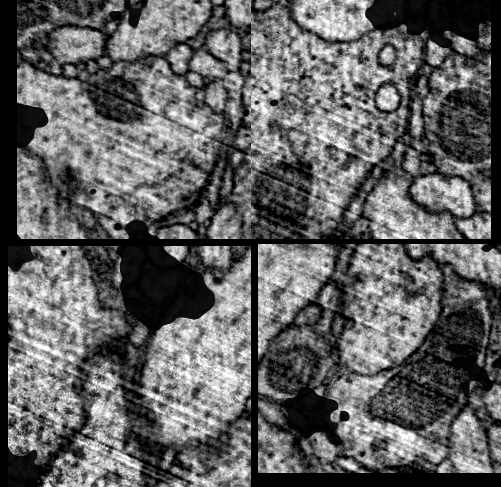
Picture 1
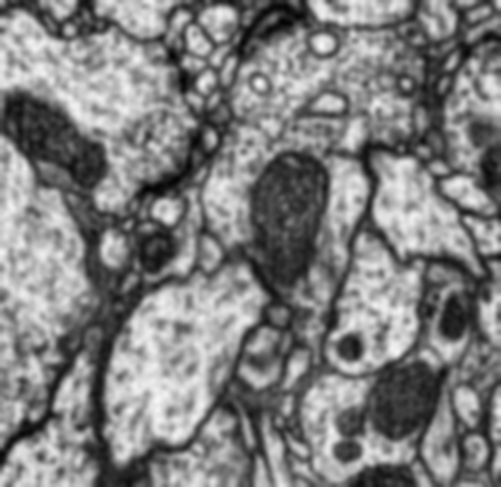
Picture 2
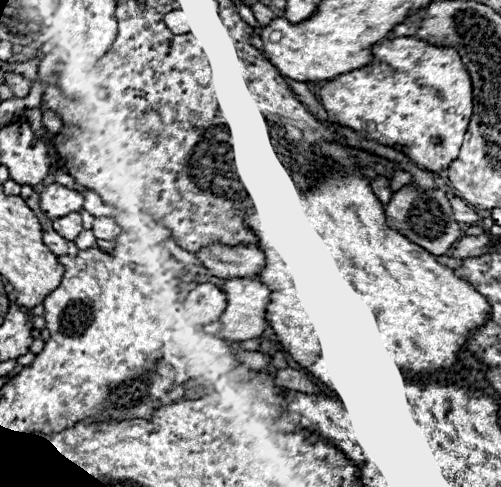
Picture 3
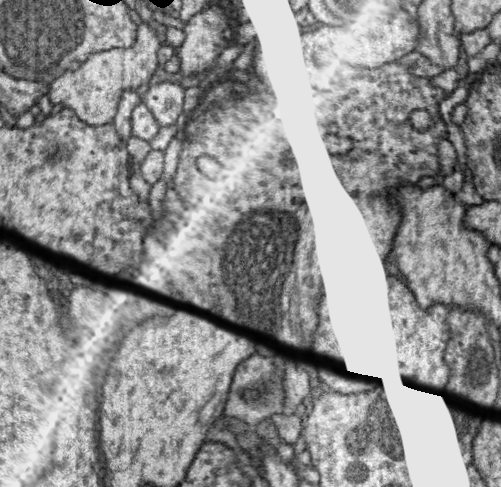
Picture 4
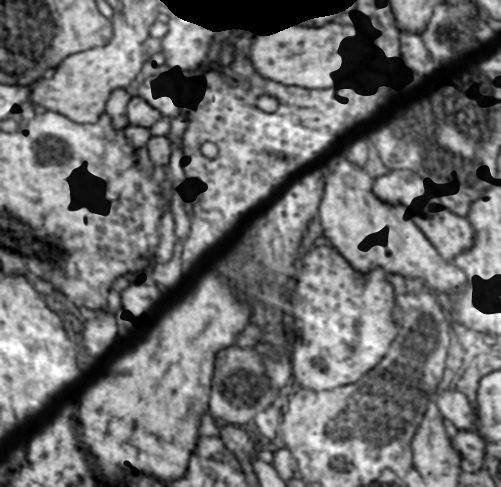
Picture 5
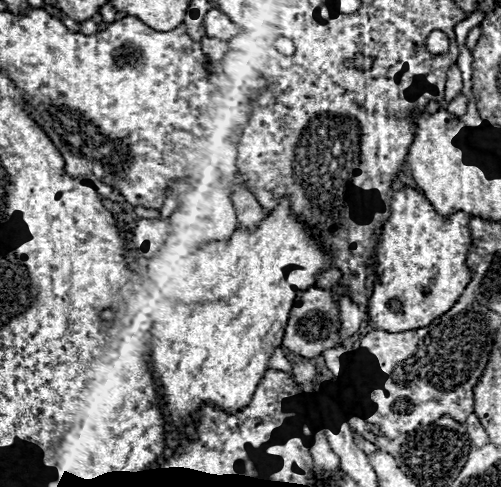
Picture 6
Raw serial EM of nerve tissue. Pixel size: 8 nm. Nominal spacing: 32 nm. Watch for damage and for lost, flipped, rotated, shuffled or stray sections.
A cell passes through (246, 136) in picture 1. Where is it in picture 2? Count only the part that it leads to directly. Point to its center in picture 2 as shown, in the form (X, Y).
(221, 117)

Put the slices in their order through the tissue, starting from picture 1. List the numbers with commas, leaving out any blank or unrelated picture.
1, 3, 5, 6, 4, 2

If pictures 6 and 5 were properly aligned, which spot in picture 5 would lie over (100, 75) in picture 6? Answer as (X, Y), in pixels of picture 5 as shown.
(25, 170)

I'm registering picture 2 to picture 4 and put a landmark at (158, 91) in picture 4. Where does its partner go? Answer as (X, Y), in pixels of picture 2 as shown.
(213, 12)

